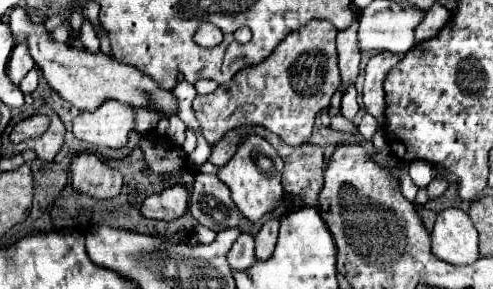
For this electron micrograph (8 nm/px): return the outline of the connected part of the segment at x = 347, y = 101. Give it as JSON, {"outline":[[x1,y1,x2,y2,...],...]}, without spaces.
{"outline":[[350,84,350,88,346,90,346,93,342,97,341,102,341,114,352,120,359,110,359,105,357,102,357,91,354,84]]}

